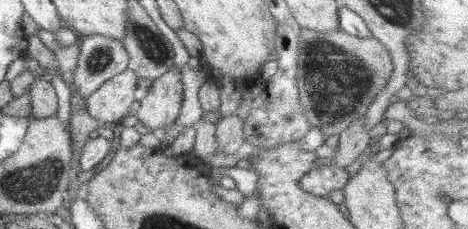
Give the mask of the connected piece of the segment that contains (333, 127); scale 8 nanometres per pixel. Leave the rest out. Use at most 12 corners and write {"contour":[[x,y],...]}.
{"contour":[[302,29],[297,82],[327,139],[364,116],[394,66],[342,29]]}

